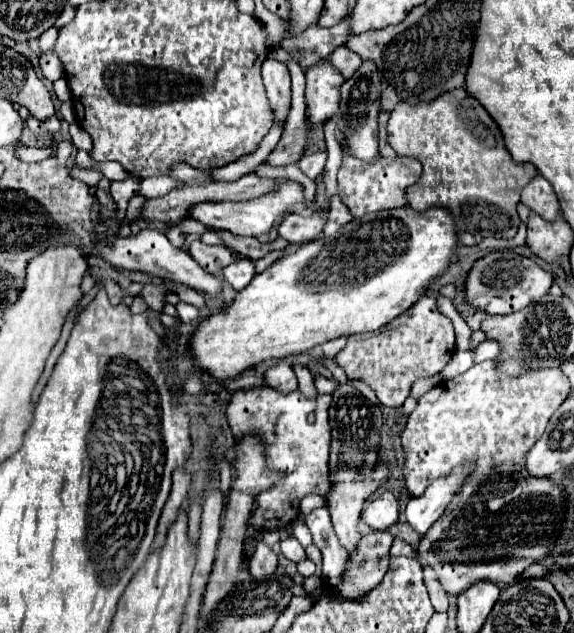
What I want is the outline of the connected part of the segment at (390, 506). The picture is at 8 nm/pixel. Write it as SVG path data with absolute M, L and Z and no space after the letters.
M384 491L378 499L374 499L364 511L364 523L374 531L384 531L398 521L398 499L394 493Z

